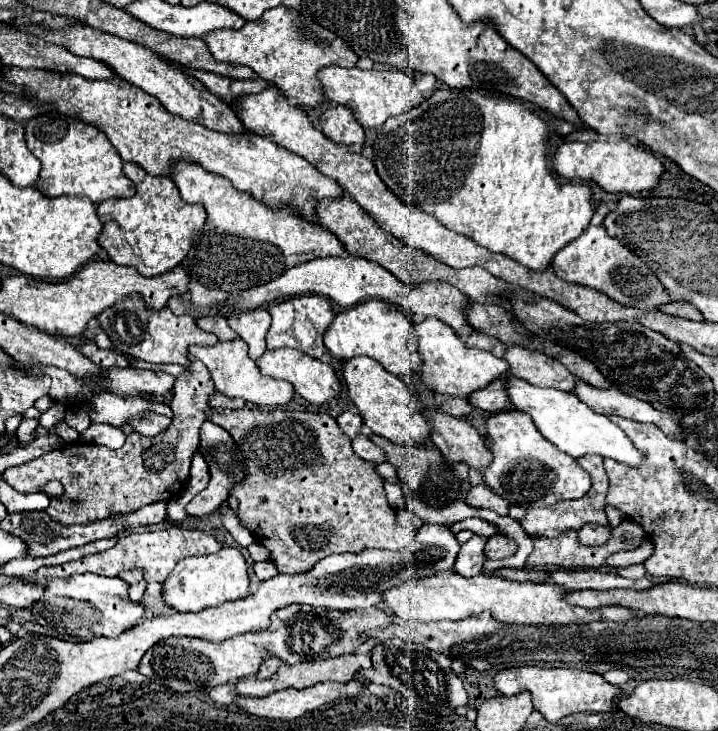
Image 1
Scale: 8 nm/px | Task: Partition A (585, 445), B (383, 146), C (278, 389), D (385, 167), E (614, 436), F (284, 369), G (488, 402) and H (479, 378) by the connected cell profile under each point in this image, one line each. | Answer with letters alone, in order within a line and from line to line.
A E
B D
C
F
G
H

